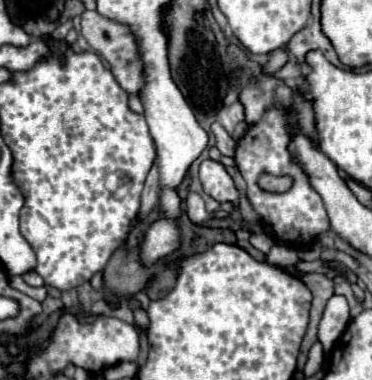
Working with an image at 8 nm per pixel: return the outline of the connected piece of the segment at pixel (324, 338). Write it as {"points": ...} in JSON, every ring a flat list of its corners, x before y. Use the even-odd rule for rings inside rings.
{"points":[[332,295,326,303,324,317,318,327,318,339,324,345,324,351,332,351,334,343,342,337,346,325,350,321,350,309,344,295]]}

